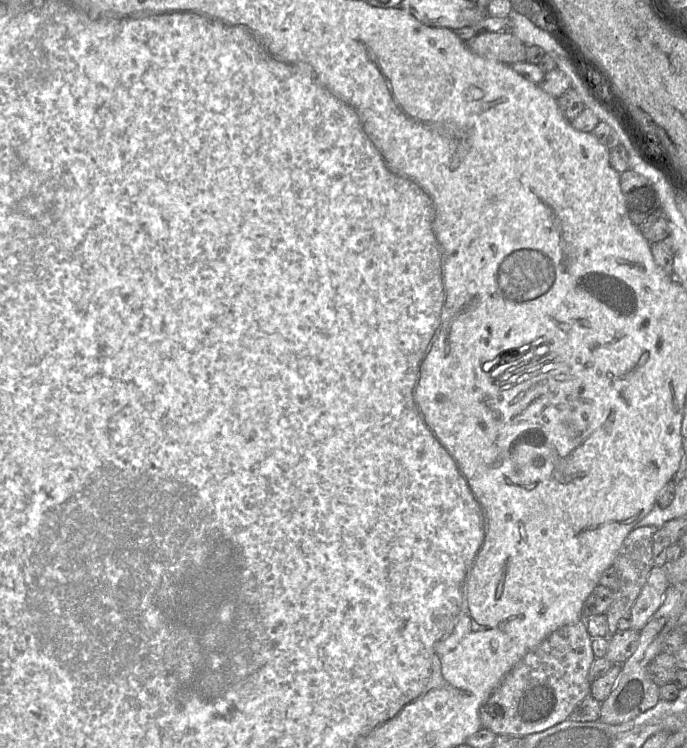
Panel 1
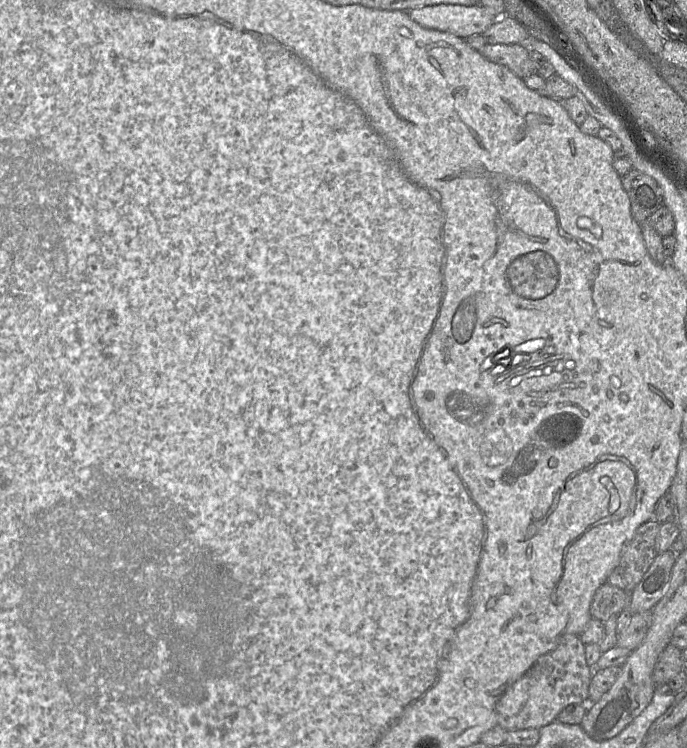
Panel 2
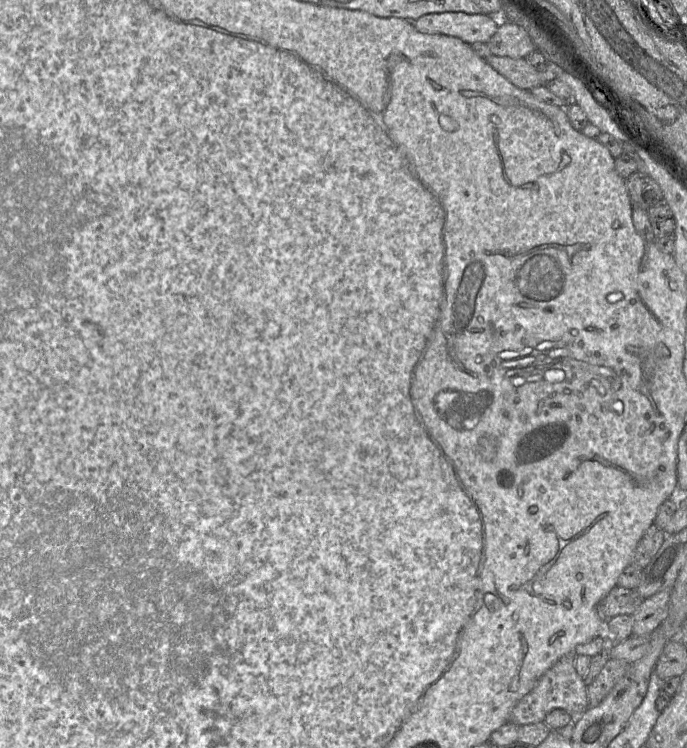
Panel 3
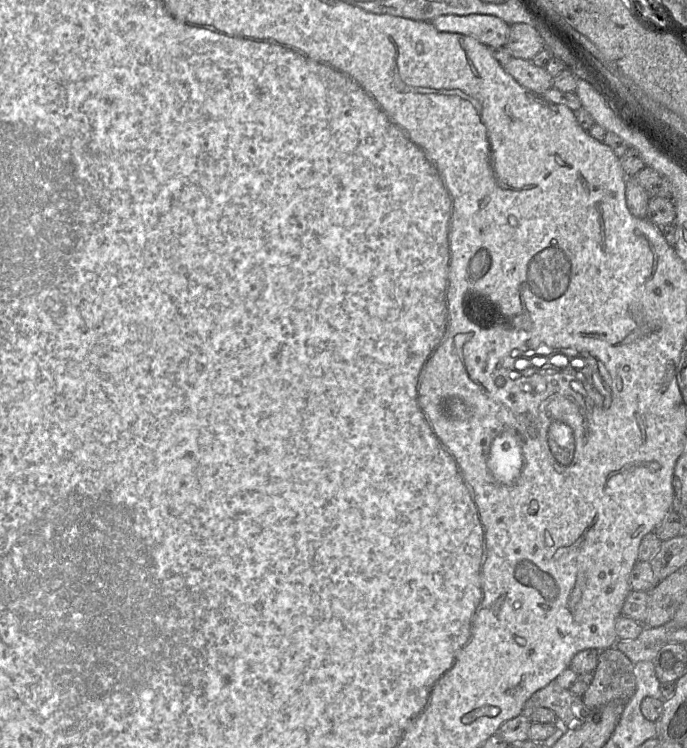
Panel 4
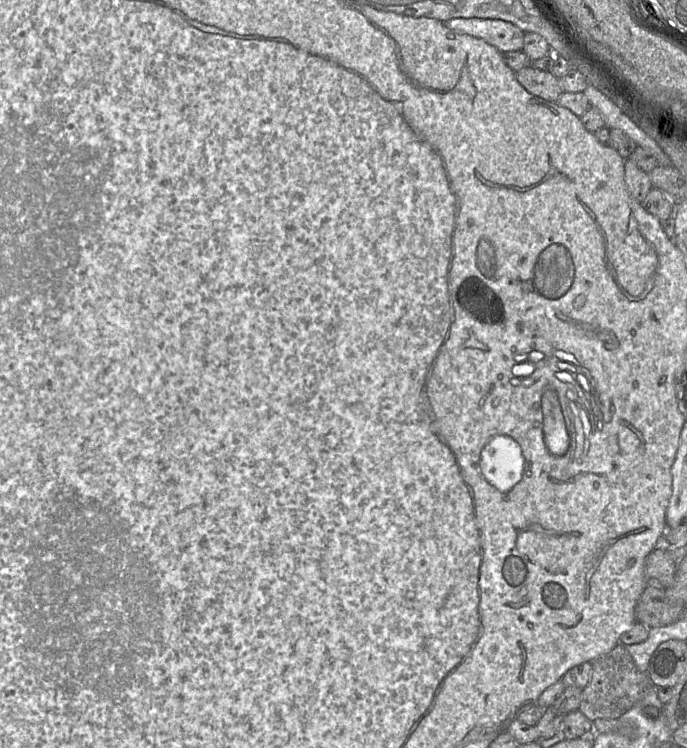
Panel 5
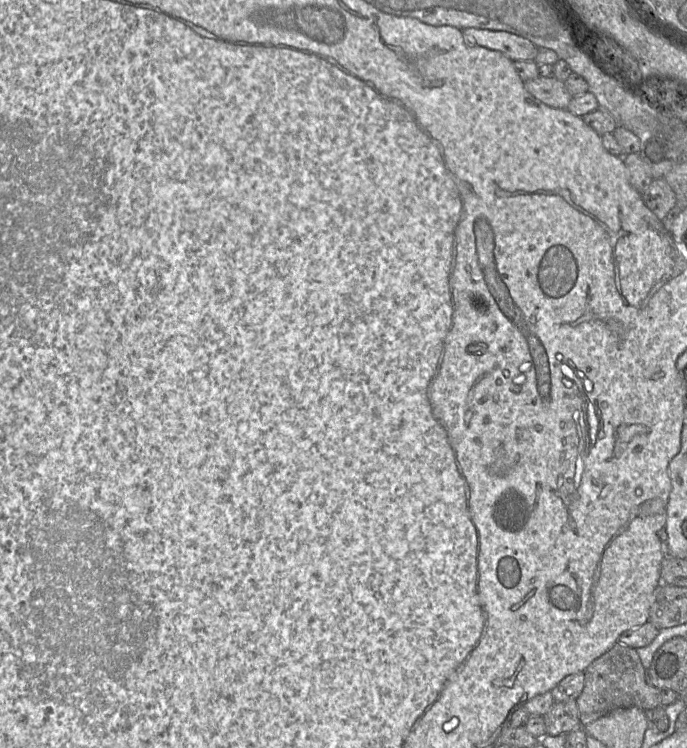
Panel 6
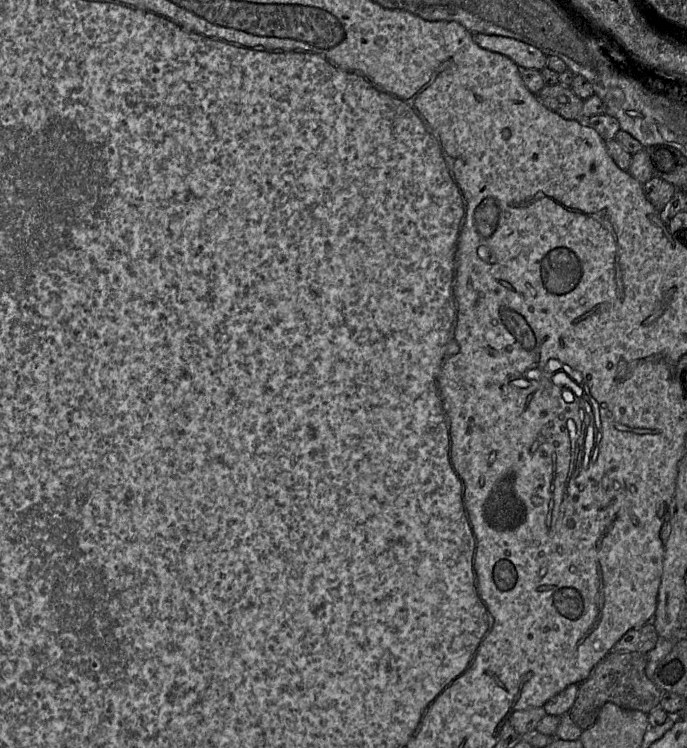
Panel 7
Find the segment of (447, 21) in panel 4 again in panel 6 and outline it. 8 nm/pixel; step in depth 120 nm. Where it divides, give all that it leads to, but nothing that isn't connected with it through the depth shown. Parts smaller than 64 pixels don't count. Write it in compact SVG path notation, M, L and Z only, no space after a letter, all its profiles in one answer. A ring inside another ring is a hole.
M467 28L462 35L467 44L501 52L513 61L531 61L538 48L528 39L506 31Z

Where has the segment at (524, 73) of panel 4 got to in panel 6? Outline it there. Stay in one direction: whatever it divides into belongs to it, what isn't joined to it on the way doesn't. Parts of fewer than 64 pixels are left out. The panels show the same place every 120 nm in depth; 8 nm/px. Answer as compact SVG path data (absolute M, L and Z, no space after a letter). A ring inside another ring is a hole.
M538 76L523 84L528 93L551 108L567 109L572 98L565 84L555 77Z

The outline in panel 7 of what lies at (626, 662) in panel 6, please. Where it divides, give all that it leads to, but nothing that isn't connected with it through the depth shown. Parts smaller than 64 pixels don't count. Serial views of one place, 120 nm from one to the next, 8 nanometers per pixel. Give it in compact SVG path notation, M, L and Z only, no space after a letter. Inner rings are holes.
M613 650L593 669L590 676L579 685L576 700L569 711L573 721L584 731L593 726L600 709L611 702L623 709L639 710L648 714L660 706L662 691L646 675L647 656L641 652L619 652Z

